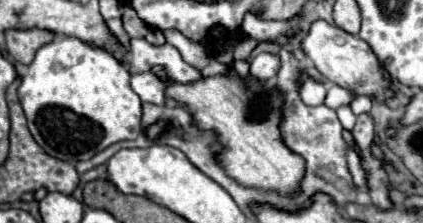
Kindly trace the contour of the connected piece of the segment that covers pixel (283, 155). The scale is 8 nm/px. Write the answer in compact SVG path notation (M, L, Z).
M153 66L153 74L161 80L167 82L165 86L165 96L179 102L181 106L185 106L191 112L193 124L197 126L197 130L207 130L215 134L215 140L223 146L221 152L215 156L215 160L219 162L219 166L225 170L225 174L229 178L233 178L237 184L247 186L247 188L257 188L257 190L265 190L265 192L277 192L281 196L287 194L297 194L301 190L301 180L305 174L305 160L295 154L293 150L289 150L281 138L281 122L283 122L283 94L279 90L265 90L265 82L253 78L251 74L243 80L239 78L239 74L229 68L227 74L217 74L217 76L209 76L209 78L199 78L195 82L169 82L169 76L165 72L163 66Z

